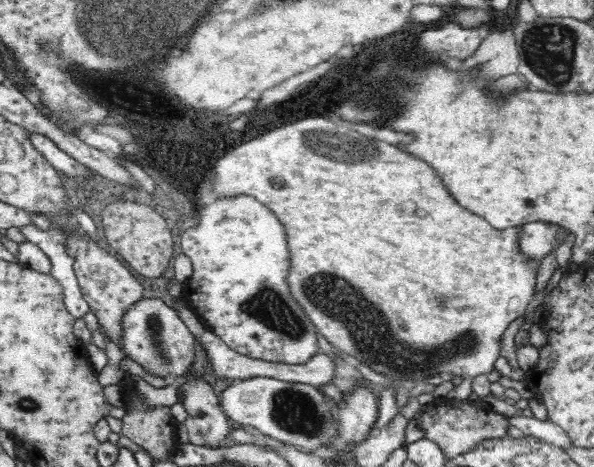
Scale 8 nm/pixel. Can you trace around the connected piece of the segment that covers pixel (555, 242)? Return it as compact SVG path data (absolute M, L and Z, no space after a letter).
M532 221L520 228L522 228L520 247L523 247L524 252L538 256L538 258L545 257L551 251L556 250L563 241L566 231L560 225L544 221Z

